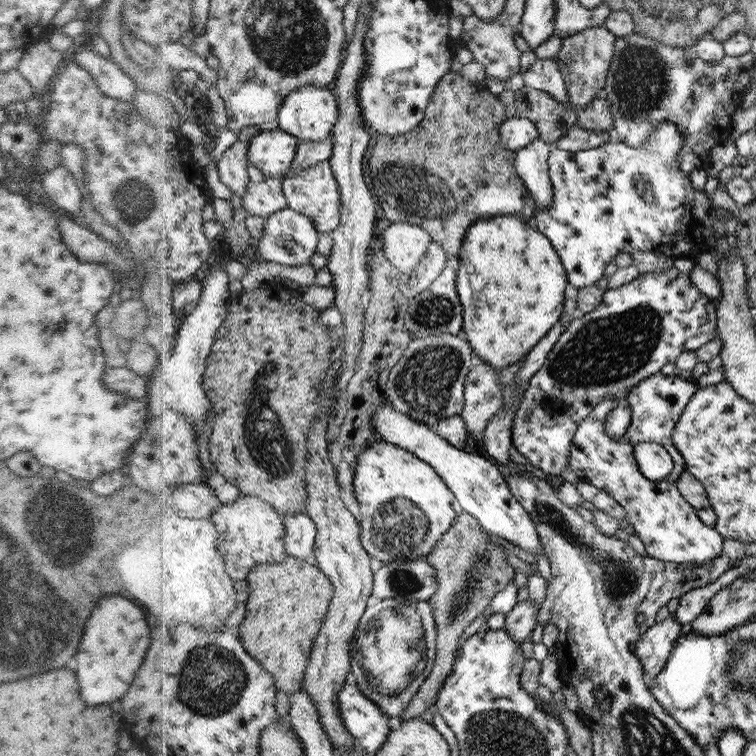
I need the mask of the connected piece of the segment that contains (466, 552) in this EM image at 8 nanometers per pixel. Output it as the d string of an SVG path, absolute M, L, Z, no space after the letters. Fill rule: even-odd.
M462 512L457 516L450 530L437 542L434 550L430 551L430 554L426 556L426 562L433 565L433 568L437 572L437 591L434 592L434 595L430 599L433 605L431 610L433 611L435 624L437 625L437 662L434 663L434 668L430 671L428 678L421 684L416 698L410 704L406 715L404 715L404 720L420 717L426 709L433 710L438 687L442 686L444 679L453 670L456 650L458 650L459 640L462 634L464 634L464 630L472 624L473 620L484 614L484 611L492 603L493 597L498 592L506 589L514 581L516 574L514 573L514 566L508 564L508 558L504 553L506 548L504 548L504 545L498 542L491 542L490 540L492 540L492 535L482 529L481 524L478 523L478 519L474 518L471 514Z

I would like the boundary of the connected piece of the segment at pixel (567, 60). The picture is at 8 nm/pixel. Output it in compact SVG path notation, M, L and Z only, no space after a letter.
M605 26L588 28L578 35L562 39L562 48L554 59L564 77L567 96L572 96L572 105L593 103L598 92L605 89L616 40L617 36Z

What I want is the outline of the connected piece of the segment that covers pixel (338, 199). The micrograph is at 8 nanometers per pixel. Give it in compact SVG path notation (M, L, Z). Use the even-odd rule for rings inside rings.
M326 160L320 164L314 164L302 171L291 172L283 179L284 194L288 196L290 208L301 213L306 213L320 234L332 235L341 227L342 209L344 209L344 198L342 198L342 186L338 182L333 165Z

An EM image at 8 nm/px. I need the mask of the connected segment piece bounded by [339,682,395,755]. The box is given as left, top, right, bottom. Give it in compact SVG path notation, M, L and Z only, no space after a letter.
M347 682L339 696L346 728L360 747L377 755L394 731L392 718L386 715L355 683Z

